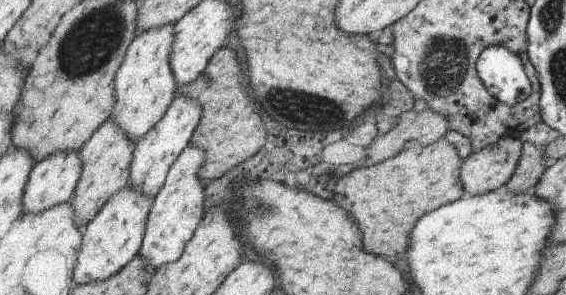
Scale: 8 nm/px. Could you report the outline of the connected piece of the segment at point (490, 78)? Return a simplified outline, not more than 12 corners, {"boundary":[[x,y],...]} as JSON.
{"boundary":[[506,46],[487,47],[477,69],[502,104],[530,94],[522,60]]}

